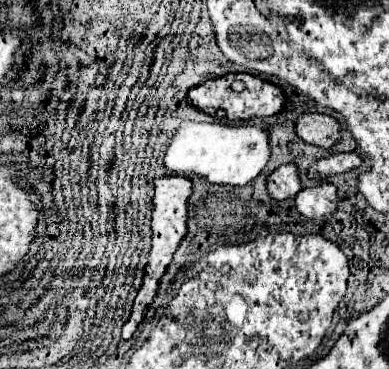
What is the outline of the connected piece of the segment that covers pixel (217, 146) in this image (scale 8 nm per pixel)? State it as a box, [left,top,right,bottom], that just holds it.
[165,121,269,185]

